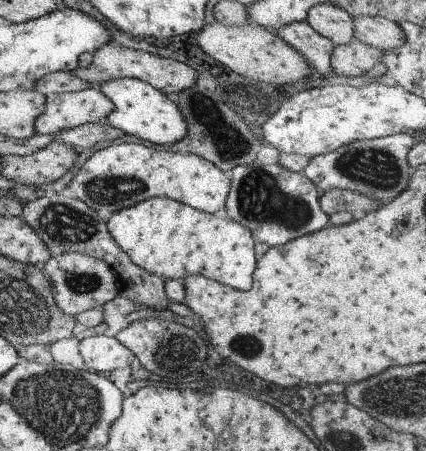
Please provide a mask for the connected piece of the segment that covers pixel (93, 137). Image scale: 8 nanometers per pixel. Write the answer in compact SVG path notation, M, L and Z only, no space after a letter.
M102 121L62 130L62 132L55 134L58 140L70 144L70 147L78 146L78 148L84 148L84 150L92 148L96 144L102 144L102 142L118 140L118 138L123 138L124 135L125 133L122 130L112 128Z

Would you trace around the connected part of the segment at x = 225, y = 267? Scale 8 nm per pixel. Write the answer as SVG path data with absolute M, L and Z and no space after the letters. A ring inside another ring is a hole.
M155 197L116 212L108 220L107 228L112 238L118 242L118 247L130 256L136 266L160 276L163 280L182 281L190 274L202 274L235 290L247 291L253 286L252 272L257 264L254 252L256 242L245 225L231 220L224 212L206 213L167 197Z

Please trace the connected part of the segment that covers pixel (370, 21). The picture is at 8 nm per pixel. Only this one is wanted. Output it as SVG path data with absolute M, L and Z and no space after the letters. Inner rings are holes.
M376 16L354 17L354 40L378 48L380 51L397 48L406 40L398 23Z

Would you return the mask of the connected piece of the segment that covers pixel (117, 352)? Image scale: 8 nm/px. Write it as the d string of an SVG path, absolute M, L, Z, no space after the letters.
M94 336L79 342L79 351L86 368L97 373L111 373L116 369L130 367L134 354L116 340L116 337Z

